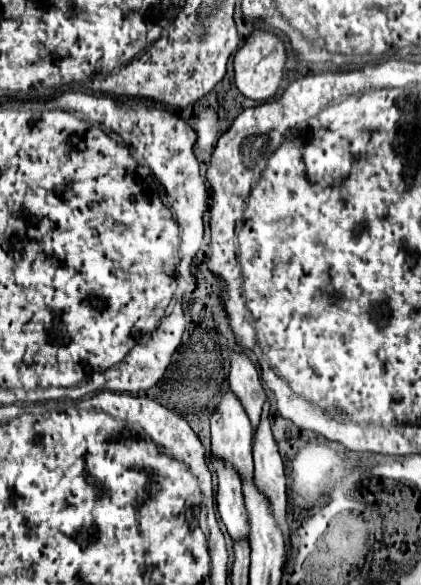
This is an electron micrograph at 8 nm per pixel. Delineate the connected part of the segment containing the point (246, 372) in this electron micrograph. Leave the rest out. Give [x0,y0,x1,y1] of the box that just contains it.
[228,352,266,430]

